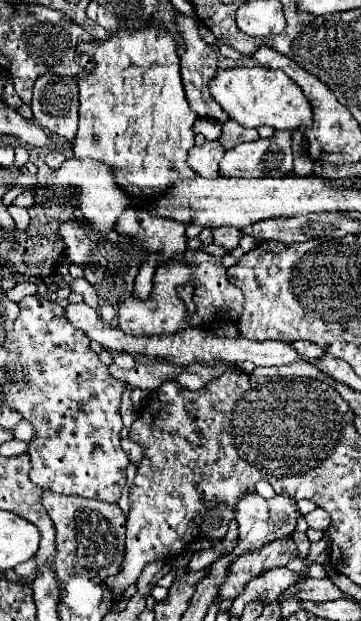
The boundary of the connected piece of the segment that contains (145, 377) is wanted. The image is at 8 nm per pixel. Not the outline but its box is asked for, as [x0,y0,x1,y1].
[109,362,179,390]

